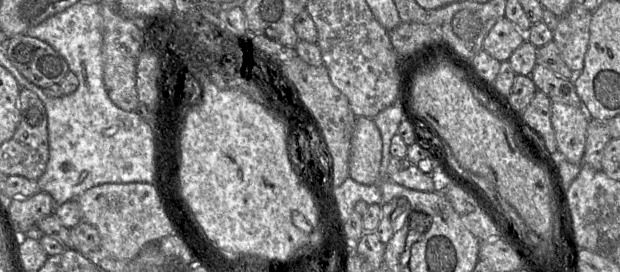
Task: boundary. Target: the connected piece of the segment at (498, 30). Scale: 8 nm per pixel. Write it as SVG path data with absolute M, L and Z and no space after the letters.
M505 17L499 19L483 41L483 51L497 61L508 61L512 53L526 40L513 23Z

